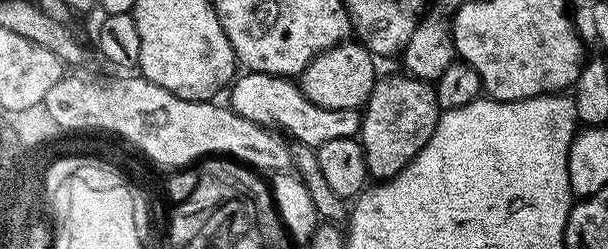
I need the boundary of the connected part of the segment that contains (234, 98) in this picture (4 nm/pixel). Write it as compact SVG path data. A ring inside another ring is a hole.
M250 71L244 72L242 75L244 77L236 76L234 78L229 89L229 93L231 92L229 105L237 115L258 125L274 127L280 134L286 135L288 138L291 136L292 142L312 147L317 147L329 139L345 139L358 134L361 120L359 109L317 107L317 103L310 101L294 80L286 77L274 77L268 73Z

